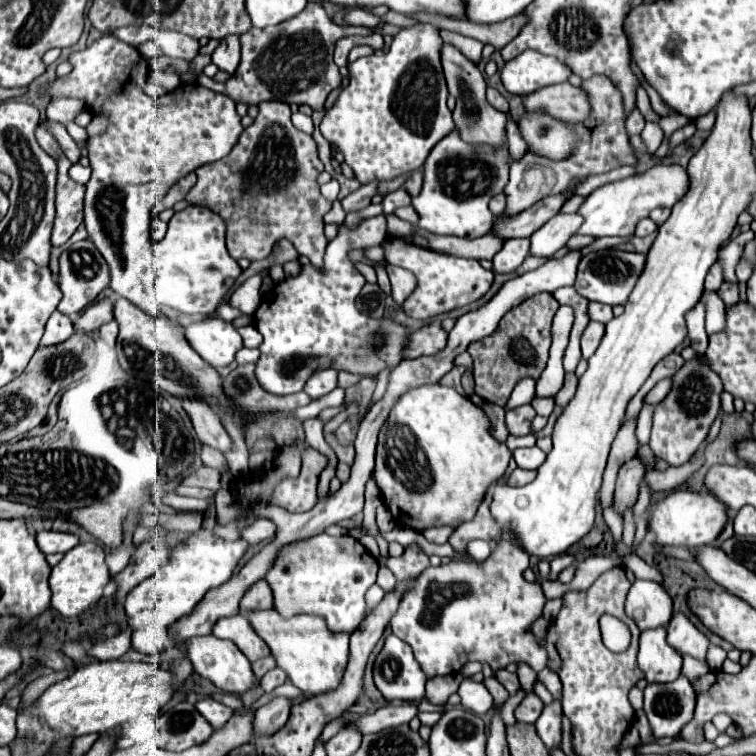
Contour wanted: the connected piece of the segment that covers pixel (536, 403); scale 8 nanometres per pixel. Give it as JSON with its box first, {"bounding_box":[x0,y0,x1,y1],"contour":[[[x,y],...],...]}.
{"bounding_box":[531,397,555,417],"contour":[[[535,397],[531,402],[531,405],[535,409],[537,415],[549,417],[555,407],[554,397],[540,398]]]}

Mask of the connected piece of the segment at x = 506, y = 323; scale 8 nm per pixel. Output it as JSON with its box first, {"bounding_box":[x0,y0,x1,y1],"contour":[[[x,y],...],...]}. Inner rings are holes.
{"bounding_box":[467,293,559,407],"contour":[[[537,293],[525,299],[521,305],[513,307],[503,315],[499,327],[493,335],[473,341],[467,351],[473,357],[475,373],[475,393],[489,403],[503,407],[503,401],[509,397],[513,387],[523,379],[539,379],[549,357],[551,347],[551,323],[559,303],[551,293]]]}

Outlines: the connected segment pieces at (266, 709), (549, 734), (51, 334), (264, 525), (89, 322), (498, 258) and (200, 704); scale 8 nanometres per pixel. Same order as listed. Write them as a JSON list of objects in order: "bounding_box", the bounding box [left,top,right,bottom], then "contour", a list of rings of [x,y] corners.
[{"bounding_box":[253,697,291,741],"contour":[[[275,697],[263,707],[259,707],[253,719],[253,741],[257,737],[277,733],[287,723],[289,711],[291,711],[291,705],[289,705],[289,699],[285,697]]]},{"bounding_box":[535,701,561,749],"contour":[[[553,701],[547,705],[541,717],[535,721],[535,729],[547,749],[557,747],[561,743],[561,703]]]},{"bounding_box":[41,311,73,345],"contour":[[[53,311],[53,315],[47,321],[47,329],[41,339],[41,345],[55,345],[59,341],[65,341],[71,333],[73,333],[71,317],[61,315],[61,311]]]},{"bounding_box":[244,518,276,546],"contour":[[[260,518],[249,526],[247,531],[248,536],[244,536],[244,539],[255,546],[263,540],[272,538],[275,535],[276,526],[271,520]]]},{"bounding_box":[75,297,113,333],"contour":[[[105,297],[93,305],[89,305],[83,315],[75,321],[75,329],[79,327],[81,331],[89,333],[89,331],[95,331],[99,329],[103,323],[109,323],[113,319],[113,299],[111,297]]]},{"bounding_box":[493,239,529,273],"contour":[[[509,239],[503,249],[493,257],[493,269],[499,273],[515,271],[529,253],[529,239]]]},{"bounding_box":[195,699,233,729],"contour":[[[201,699],[201,701],[197,701],[195,707],[211,723],[213,729],[221,729],[233,715],[233,709],[225,707],[223,703],[219,703],[215,699]]]}]

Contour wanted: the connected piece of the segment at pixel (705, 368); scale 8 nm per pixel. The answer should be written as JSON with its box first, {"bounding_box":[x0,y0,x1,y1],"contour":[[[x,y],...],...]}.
{"bounding_box":[649,301,721,465],"contour":[[[699,301],[687,315],[687,329],[689,329],[689,341],[691,347],[697,351],[697,355],[671,377],[671,391],[667,397],[655,405],[653,409],[653,431],[649,447],[659,459],[665,459],[669,465],[683,465],[689,461],[689,457],[703,445],[703,441],[709,435],[709,429],[713,421],[721,413],[721,377],[707,365],[705,351],[707,351],[707,333],[705,333],[705,303]]]}

